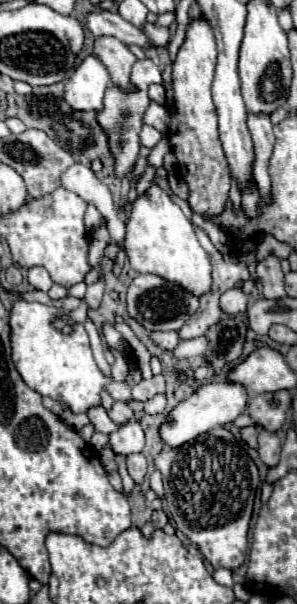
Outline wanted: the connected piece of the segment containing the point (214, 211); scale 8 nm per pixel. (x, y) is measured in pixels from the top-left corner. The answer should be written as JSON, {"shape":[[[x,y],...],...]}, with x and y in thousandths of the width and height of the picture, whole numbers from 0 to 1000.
{"shape":[[[687,30],[646,33],[626,53],[626,66],[599,83],[579,116],[586,142],[586,212],[566,212],[572,245],[599,265],[593,285],[633,305],[633,338],[673,358],[727,361],[761,348],[774,318],[774,281],[747,238],[734,228],[734,192],[714,166],[714,129],[727,109],[727,70],[721,53]]]}

